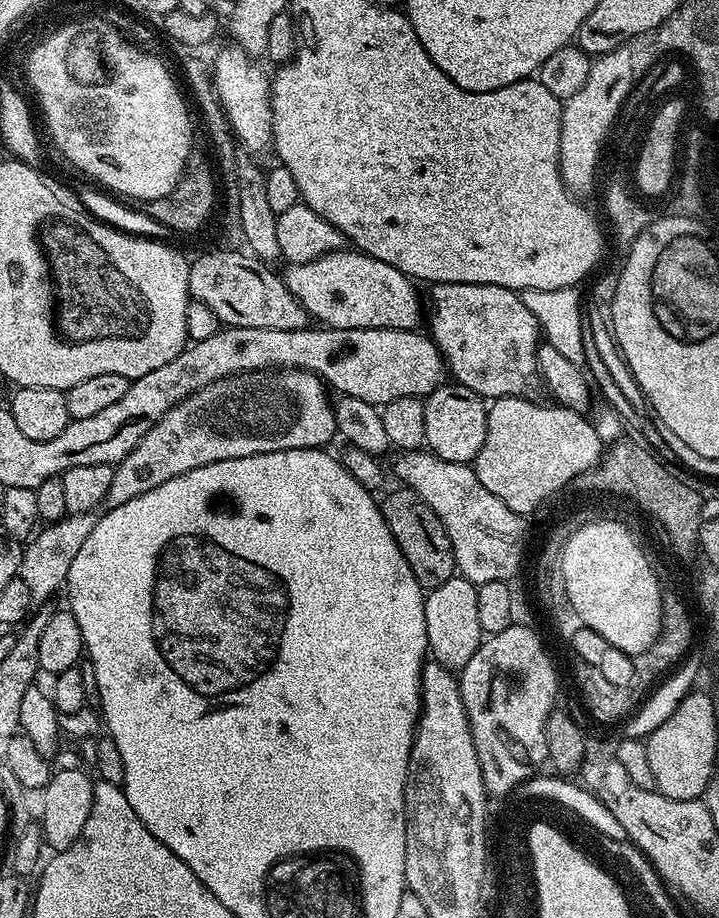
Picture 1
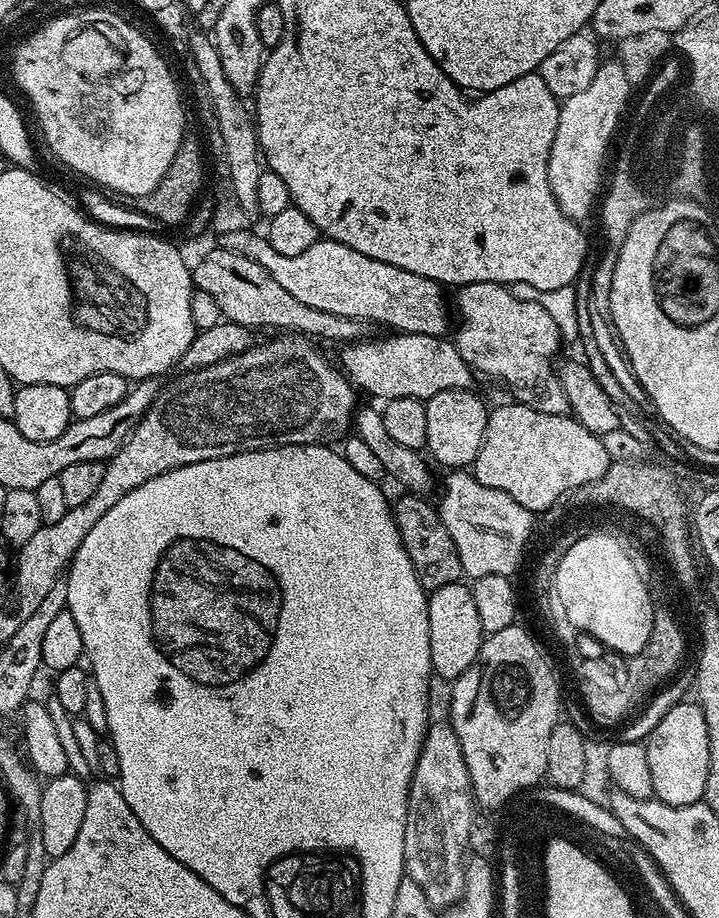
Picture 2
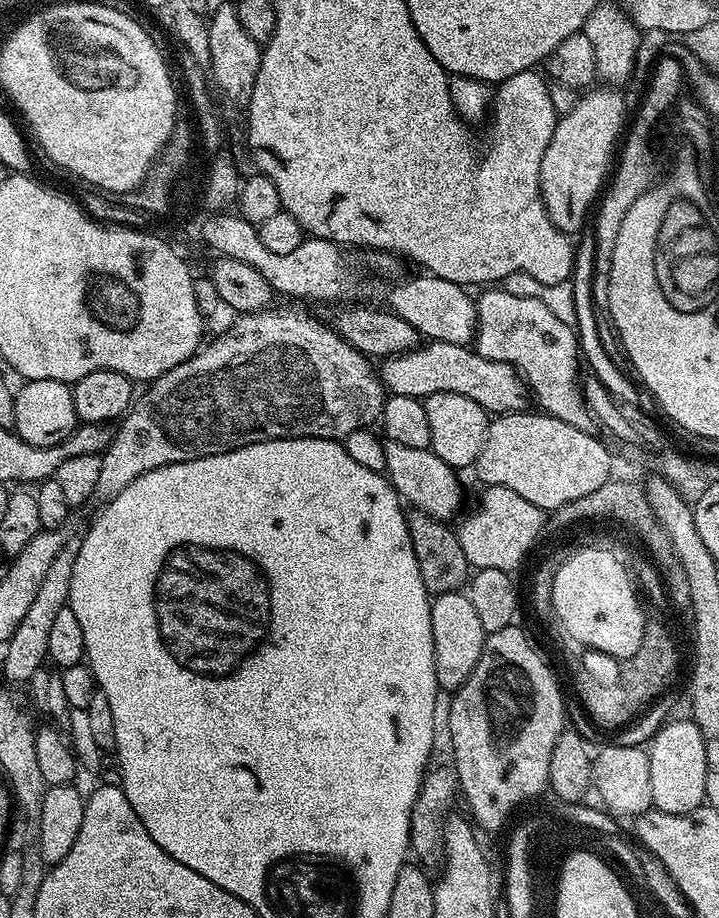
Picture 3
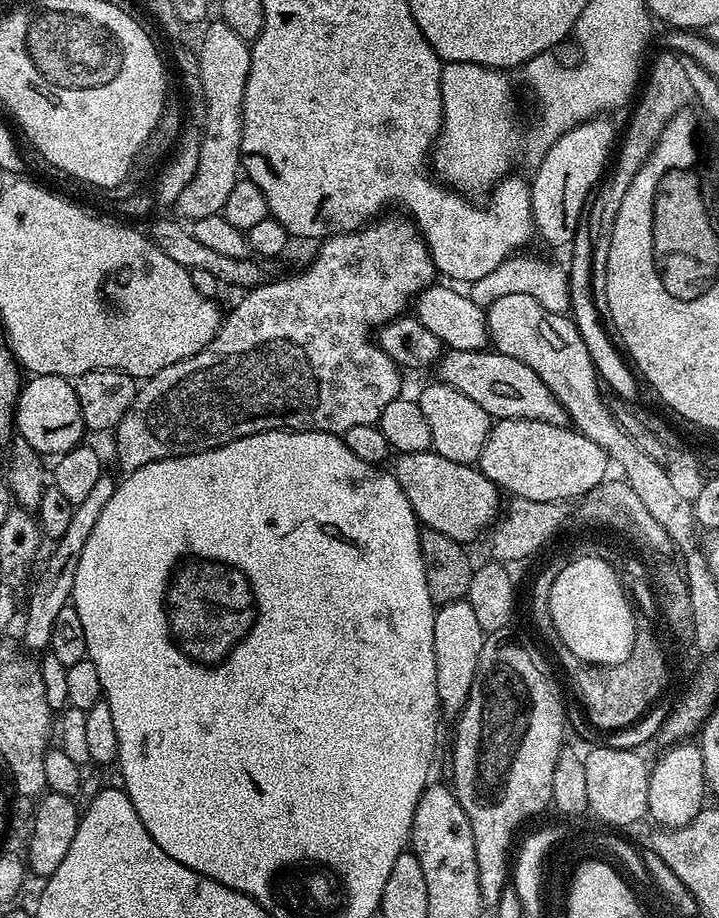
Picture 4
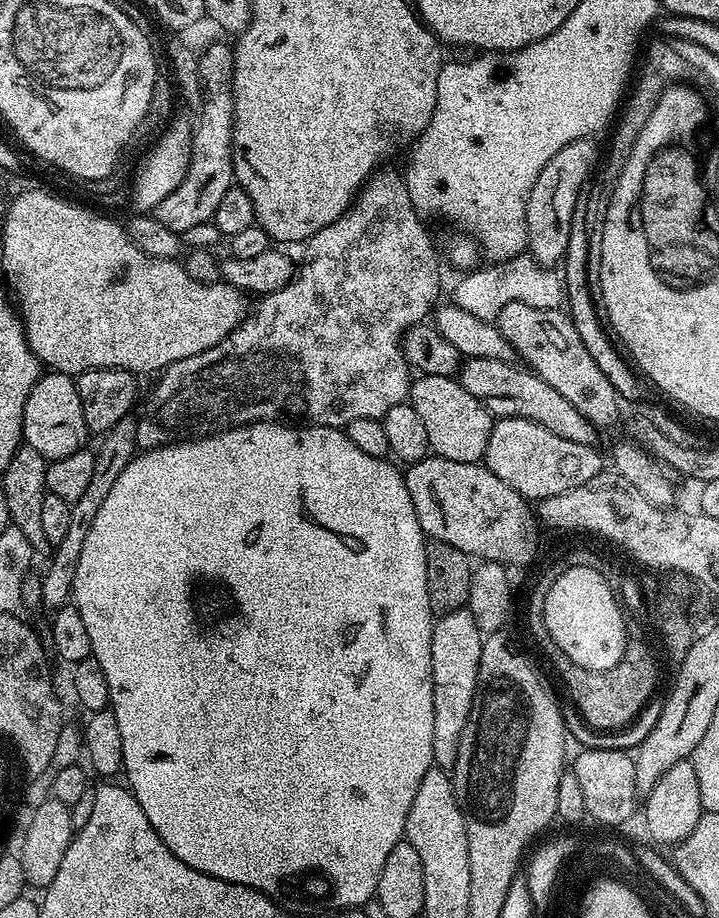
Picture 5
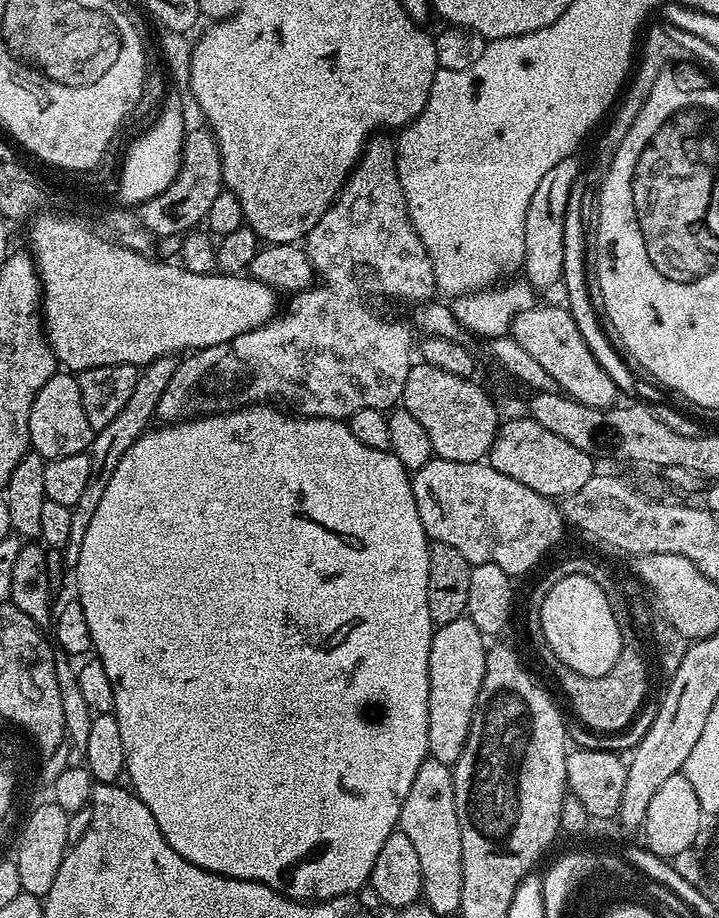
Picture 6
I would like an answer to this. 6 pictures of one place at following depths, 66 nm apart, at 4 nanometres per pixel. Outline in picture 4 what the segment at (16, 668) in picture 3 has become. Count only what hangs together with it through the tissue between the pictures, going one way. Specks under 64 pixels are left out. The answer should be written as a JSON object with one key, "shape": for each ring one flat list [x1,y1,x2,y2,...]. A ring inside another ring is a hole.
{"shape":[[108,474,100,476,90,495,82,503,73,507,70,527,66,529,66,534,62,534,60,540,51,545,52,553,49,554,44,569,37,574,36,581,32,584,32,593,28,596,28,609,25,612,23,609,22,612,22,620,24,616,22,644,25,649,29,648,29,653,40,654,47,649,58,613,69,607,74,590,74,574,78,570,78,558,82,558,82,550,90,539,90,533,94,531,94,525,98,523,102,510,106,510,106,502,110,502,116,489,117,481,111,480,110,476]]}

